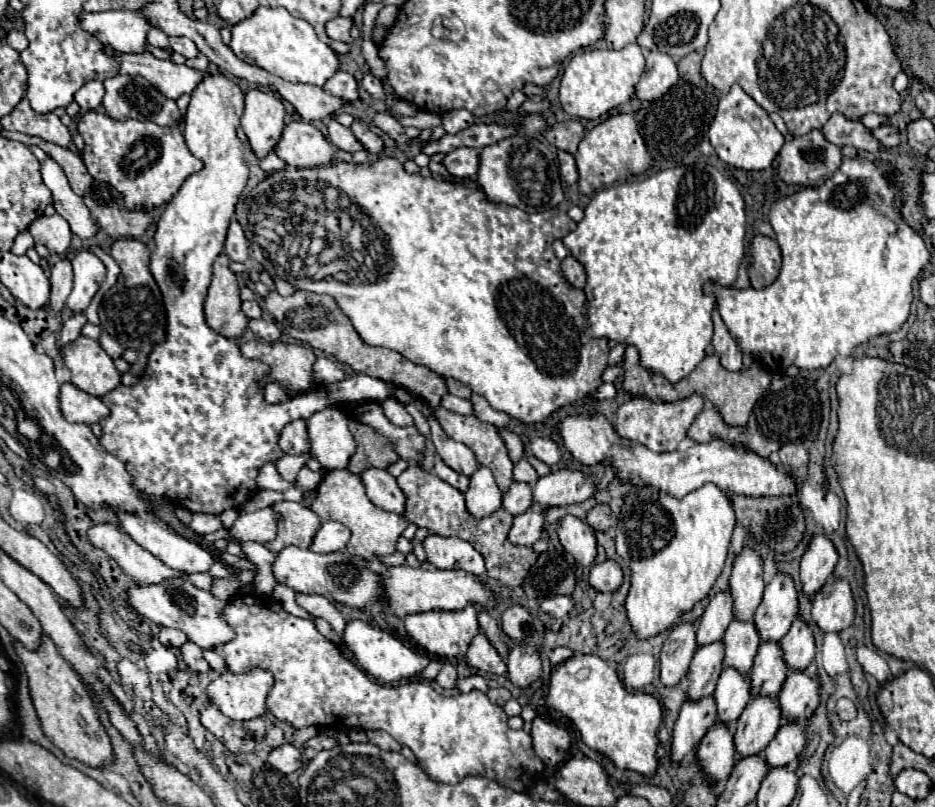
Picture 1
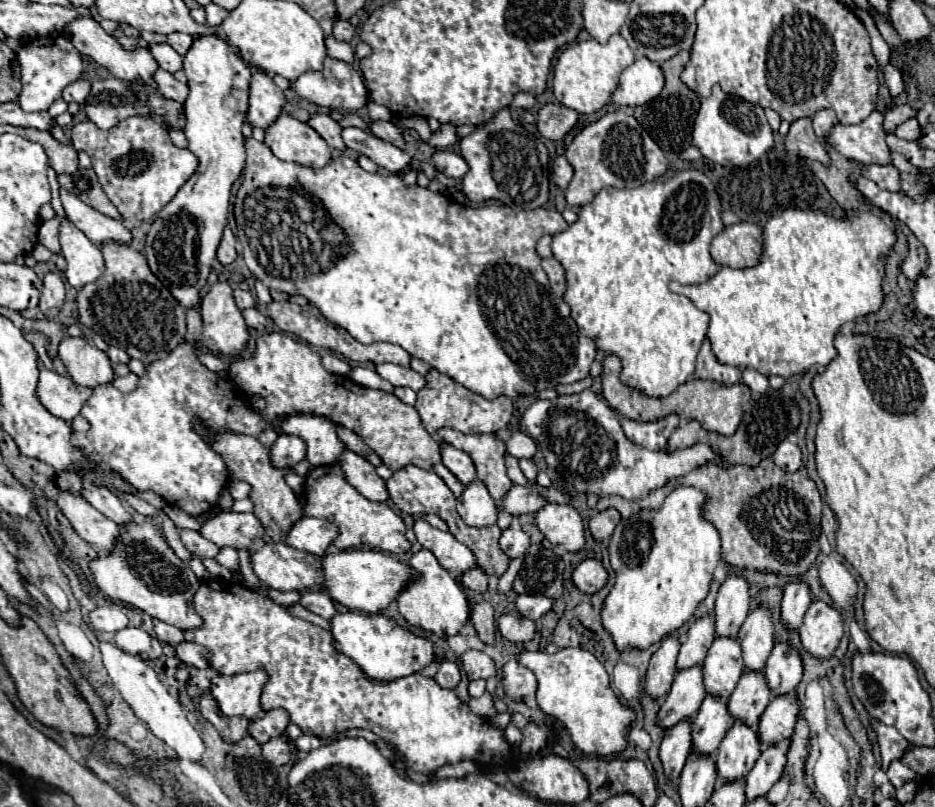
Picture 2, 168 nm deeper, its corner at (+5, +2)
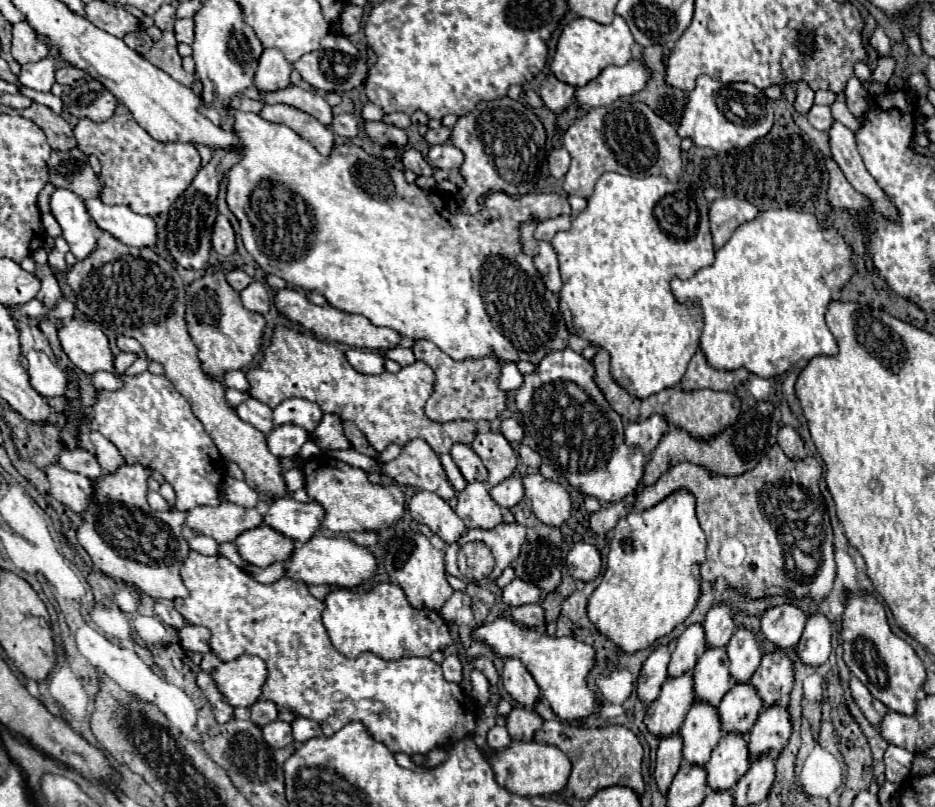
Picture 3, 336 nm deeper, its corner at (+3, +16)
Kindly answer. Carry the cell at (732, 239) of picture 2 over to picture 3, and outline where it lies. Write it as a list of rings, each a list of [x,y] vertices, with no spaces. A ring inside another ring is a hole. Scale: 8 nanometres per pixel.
[[[720,198],[710,204],[710,230],[714,236],[714,248],[722,248],[740,224],[746,224],[758,216],[758,208],[748,200]]]

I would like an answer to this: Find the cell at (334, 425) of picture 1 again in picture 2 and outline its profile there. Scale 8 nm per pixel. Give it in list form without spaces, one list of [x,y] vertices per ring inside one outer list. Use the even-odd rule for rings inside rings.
[[[290,416],[278,426],[278,432],[302,438],[306,442],[306,446],[308,446],[308,462],[312,466],[334,464],[334,462],[338,462],[340,452],[344,450],[344,444],[336,436],[336,424],[330,422],[328,418],[322,418],[322,416]]]

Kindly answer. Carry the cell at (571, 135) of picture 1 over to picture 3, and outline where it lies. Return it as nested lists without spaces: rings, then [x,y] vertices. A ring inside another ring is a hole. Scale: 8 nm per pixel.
[[[552,74],[546,76],[546,80],[540,86],[540,98],[544,100],[544,106],[552,110],[554,114],[564,112],[572,100],[574,100],[574,88],[556,80]]]

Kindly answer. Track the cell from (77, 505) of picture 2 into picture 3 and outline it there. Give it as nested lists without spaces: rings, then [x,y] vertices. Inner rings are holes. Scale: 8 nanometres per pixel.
[[[60,464],[48,466],[46,476],[50,482],[50,496],[62,502],[66,508],[84,514],[92,504],[94,482],[76,472],[68,472]]]

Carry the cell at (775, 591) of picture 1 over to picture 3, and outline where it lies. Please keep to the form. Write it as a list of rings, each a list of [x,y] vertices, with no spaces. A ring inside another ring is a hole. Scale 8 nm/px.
[[[738,626],[726,646],[730,658],[730,674],[736,682],[750,682],[752,672],[762,660],[762,650],[756,640],[756,632],[748,626]]]

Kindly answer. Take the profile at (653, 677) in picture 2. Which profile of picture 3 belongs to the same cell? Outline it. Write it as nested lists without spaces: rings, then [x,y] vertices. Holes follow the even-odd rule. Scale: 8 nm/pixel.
[[[666,644],[658,646],[644,662],[636,684],[636,690],[642,702],[650,704],[660,694],[662,684],[668,678],[668,662],[670,662],[670,648]]]

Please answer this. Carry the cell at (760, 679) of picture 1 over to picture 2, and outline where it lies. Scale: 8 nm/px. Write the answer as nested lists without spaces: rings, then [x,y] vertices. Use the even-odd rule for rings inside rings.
[[[746,670],[728,700],[728,714],[742,724],[756,728],[770,702],[770,688],[760,672]]]

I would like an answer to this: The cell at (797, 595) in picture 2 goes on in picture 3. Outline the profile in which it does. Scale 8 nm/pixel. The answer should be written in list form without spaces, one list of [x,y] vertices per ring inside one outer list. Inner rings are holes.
[[[796,604],[774,606],[762,616],[764,636],[778,648],[794,648],[806,624],[806,612]]]

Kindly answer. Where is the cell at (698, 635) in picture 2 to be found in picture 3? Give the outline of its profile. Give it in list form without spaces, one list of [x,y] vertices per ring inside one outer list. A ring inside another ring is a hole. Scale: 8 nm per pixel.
[[[702,624],[688,626],[682,636],[676,640],[676,648],[672,654],[672,660],[668,664],[668,676],[680,676],[684,672],[690,672],[696,664],[696,660],[706,652],[706,634]]]

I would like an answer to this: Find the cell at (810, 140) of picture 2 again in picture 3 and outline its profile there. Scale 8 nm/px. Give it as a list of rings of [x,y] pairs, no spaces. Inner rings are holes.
[[[796,84],[796,102],[794,108],[798,114],[806,114],[814,104],[814,92],[806,84]]]

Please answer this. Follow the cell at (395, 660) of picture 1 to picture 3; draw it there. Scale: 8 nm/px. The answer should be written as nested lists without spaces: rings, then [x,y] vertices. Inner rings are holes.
[[[374,584],[372,590],[338,588],[326,596],[324,604],[326,604],[326,610],[324,610],[322,618],[324,618],[324,626],[330,634],[330,640],[348,658],[356,658],[362,652],[372,652],[382,660],[430,656],[436,650],[444,650],[452,642],[450,632],[448,632],[448,624],[442,620],[442,616],[434,610],[428,610],[428,608],[420,608],[420,610],[412,608],[398,584]]]

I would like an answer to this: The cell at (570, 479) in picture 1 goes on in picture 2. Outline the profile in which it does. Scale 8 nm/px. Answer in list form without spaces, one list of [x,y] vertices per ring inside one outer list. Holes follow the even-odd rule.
[[[512,486],[510,492],[500,500],[500,510],[520,516],[520,514],[534,514],[538,512],[548,500],[538,496],[536,490],[530,490],[526,486]]]

